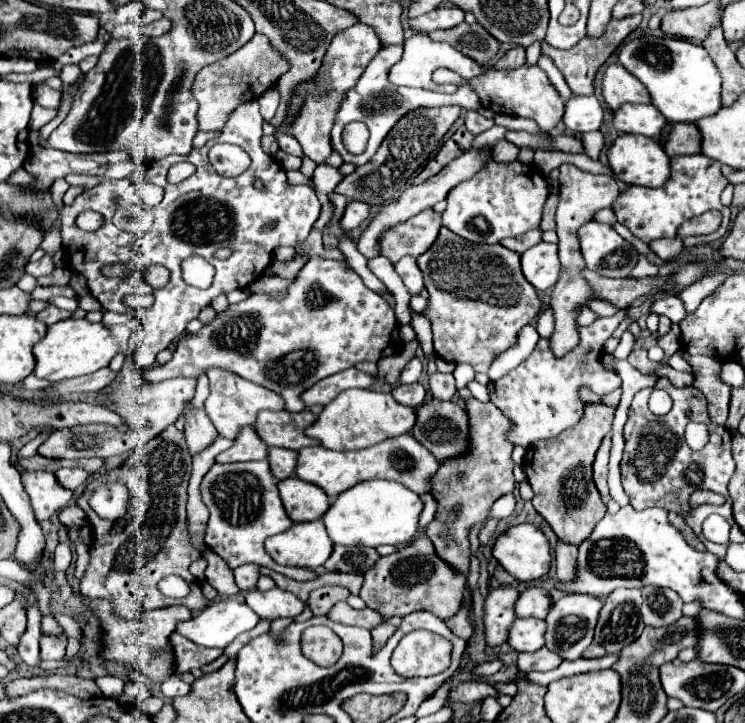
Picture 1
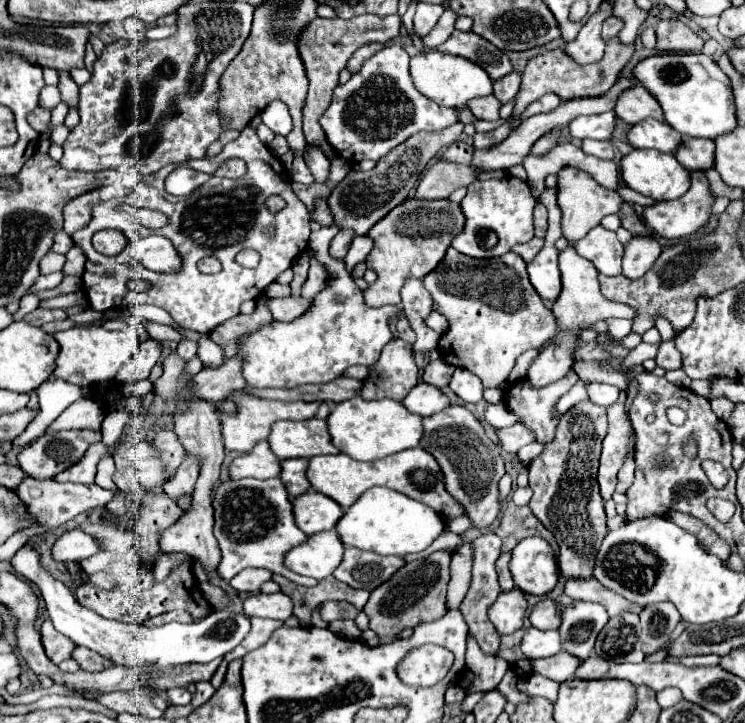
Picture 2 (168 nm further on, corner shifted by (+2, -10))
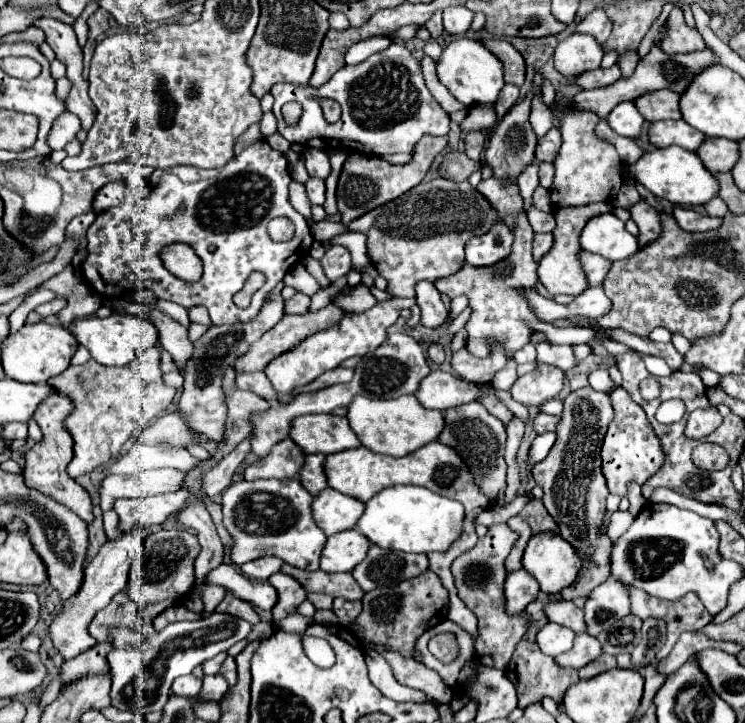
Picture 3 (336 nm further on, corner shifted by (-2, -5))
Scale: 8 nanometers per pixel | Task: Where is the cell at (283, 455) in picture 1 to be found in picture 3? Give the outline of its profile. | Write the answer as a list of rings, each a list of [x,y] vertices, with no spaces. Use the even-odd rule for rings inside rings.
[[[305,454],[303,466],[299,470],[299,480],[301,480],[303,488],[311,496],[315,496],[323,488],[327,488],[327,478],[325,478],[325,472],[323,472],[323,462],[325,462],[323,454]]]

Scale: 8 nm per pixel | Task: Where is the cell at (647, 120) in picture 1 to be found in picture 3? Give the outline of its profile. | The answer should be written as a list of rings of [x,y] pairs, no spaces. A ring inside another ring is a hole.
[[[683,120],[653,122],[647,130],[647,136],[649,136],[649,142],[657,148],[667,148],[667,146],[675,144],[675,146],[681,146],[681,148],[691,150],[691,152],[695,152],[705,138],[699,130],[691,128]]]

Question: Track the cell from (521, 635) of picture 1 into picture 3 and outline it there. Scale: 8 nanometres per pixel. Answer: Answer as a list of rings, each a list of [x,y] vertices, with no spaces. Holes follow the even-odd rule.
[[[547,622],[537,632],[537,646],[547,656],[559,656],[573,646],[573,638],[575,638],[575,632],[571,628]]]

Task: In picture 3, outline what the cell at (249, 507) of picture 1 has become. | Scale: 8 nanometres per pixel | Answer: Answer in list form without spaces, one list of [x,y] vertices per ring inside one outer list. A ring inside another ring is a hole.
[[[285,478],[285,480],[239,480],[233,482],[229,488],[223,490],[223,526],[231,534],[231,562],[235,566],[241,566],[245,562],[251,562],[261,556],[277,556],[283,562],[301,568],[301,570],[319,570],[319,556],[321,548],[325,544],[323,530],[313,522],[311,518],[311,500],[313,496],[301,486],[297,478]]]

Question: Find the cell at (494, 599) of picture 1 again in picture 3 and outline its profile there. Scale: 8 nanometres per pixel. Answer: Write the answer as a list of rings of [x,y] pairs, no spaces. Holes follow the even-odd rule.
[[[523,568],[517,572],[511,572],[505,582],[507,614],[511,614],[511,616],[521,614],[527,608],[527,604],[531,604],[537,598],[537,592],[539,592],[539,584]]]

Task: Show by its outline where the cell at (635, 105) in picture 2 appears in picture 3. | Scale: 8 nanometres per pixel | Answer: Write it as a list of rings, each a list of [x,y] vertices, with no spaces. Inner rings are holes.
[[[655,90],[651,94],[645,94],[643,98],[635,98],[633,102],[635,102],[639,114],[643,114],[643,118],[647,122],[681,118],[679,94],[675,94],[673,90]]]

